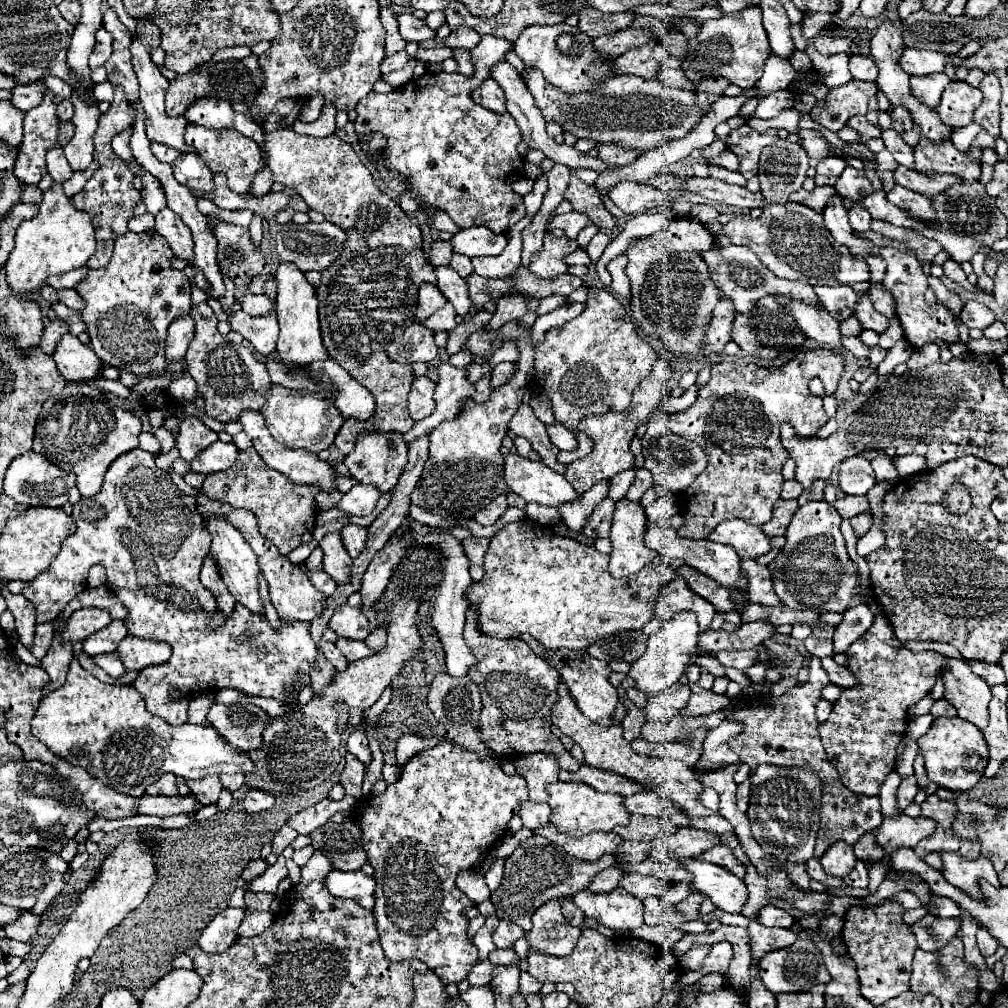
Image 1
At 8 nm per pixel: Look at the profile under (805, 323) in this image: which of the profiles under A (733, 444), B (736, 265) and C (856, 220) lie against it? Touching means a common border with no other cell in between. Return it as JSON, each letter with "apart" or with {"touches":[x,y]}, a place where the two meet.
{"A":{"touches":[829,347]},"B":{"touches":[798,300]},"C":"apart"}

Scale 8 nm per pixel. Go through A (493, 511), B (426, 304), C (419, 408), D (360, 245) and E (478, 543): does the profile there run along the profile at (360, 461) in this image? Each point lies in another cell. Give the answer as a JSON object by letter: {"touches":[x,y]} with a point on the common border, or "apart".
{"A":"apart","B":"apart","C":"apart","D":{"touches":[369,432]},"E":"apart"}

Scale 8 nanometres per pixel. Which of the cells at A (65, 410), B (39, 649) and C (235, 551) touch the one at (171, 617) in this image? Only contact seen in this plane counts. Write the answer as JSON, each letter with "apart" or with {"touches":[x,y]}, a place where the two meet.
{"A":{"touches":[121,454]},"B":{"touches":[43,622]},"C":{"touches":[209,534]}}

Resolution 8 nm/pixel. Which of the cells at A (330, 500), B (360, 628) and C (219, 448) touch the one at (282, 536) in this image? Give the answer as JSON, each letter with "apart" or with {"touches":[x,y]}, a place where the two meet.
{"A":{"touches":[315,501]},"B":"apart","C":{"touches":[224,470]}}

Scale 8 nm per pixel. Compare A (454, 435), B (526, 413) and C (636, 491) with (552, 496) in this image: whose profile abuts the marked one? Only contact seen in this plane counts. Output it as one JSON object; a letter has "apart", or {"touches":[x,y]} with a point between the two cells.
{"A":{"touches":[502,475]},"B":{"touches":[551,468]},"C":"apart"}

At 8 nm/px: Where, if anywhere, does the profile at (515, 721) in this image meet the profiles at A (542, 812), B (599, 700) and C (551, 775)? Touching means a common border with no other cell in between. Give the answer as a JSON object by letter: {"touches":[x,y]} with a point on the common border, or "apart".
{"A":"apart","B":{"touches":[533,650]},"C":{"touches":[541,751]}}

